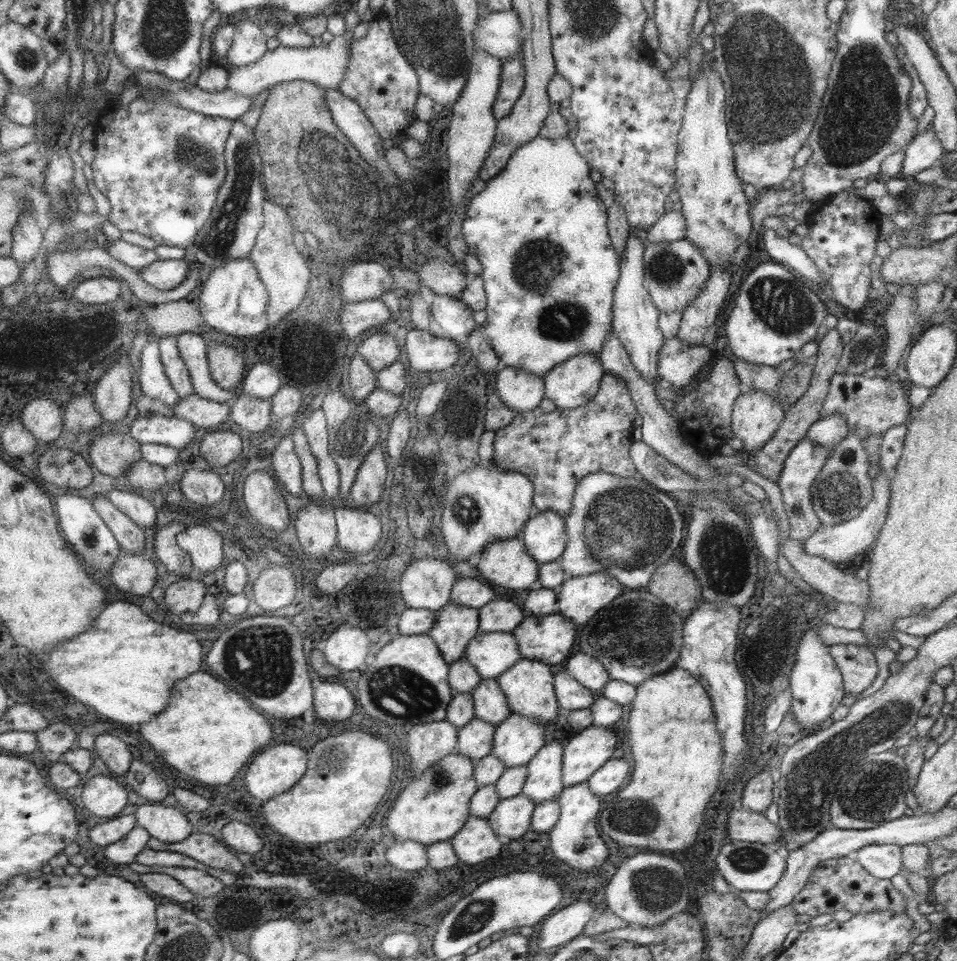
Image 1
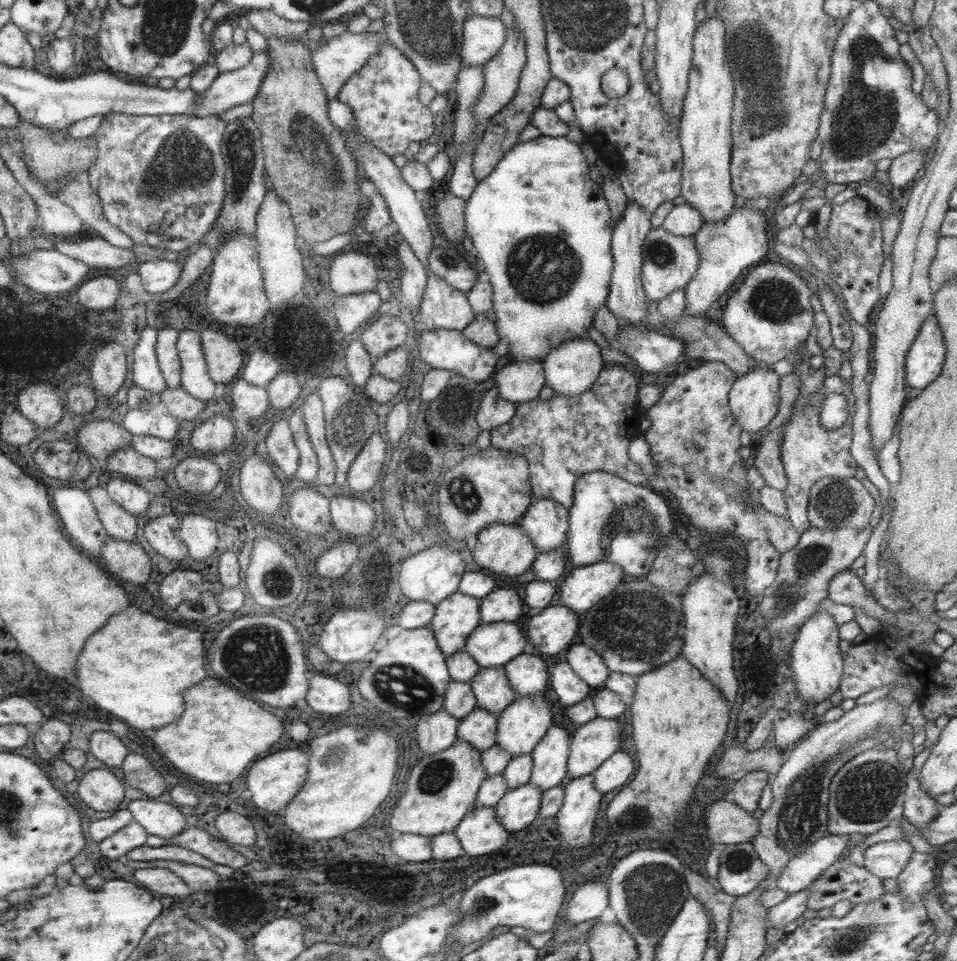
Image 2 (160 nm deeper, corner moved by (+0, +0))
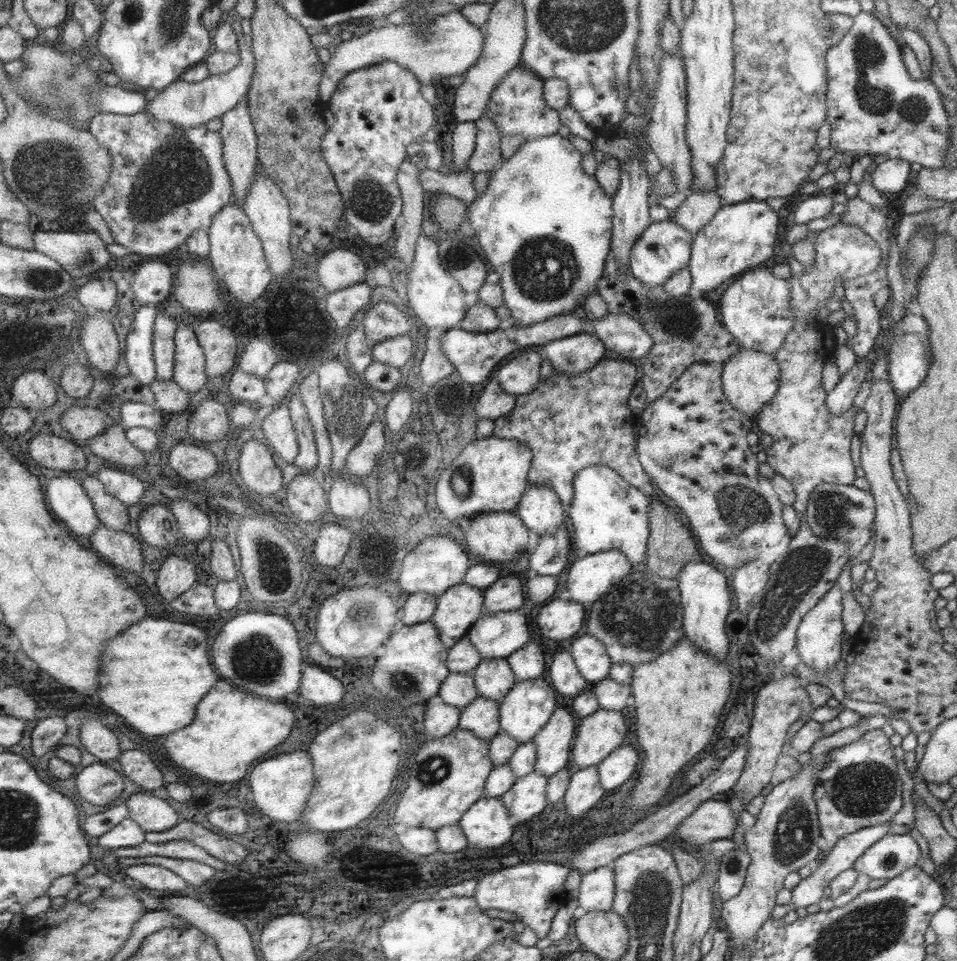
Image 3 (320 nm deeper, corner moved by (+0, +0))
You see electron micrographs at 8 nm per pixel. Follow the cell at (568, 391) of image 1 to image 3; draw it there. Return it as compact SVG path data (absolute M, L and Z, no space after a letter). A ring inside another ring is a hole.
M577 333L546 342L545 359L553 370L574 375L590 369L607 350L599 337L591 333Z

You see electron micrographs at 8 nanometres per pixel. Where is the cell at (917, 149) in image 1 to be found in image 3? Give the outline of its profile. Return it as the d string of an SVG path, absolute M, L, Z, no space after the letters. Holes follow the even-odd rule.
M888 159L870 172L871 185L879 193L898 193L907 187L910 164L900 159Z

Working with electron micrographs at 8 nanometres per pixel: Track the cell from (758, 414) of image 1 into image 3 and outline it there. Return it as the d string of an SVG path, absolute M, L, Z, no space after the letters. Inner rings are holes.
M741 347L721 365L720 382L724 397L733 405L733 408L753 419L753 416L757 415L776 393L779 383L778 362L770 354Z

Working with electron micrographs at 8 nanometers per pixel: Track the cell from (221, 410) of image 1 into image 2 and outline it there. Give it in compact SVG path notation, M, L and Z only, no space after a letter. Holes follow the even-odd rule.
M181 387L165 388L158 395L168 414L178 421L193 420L205 406L205 401L193 398Z

